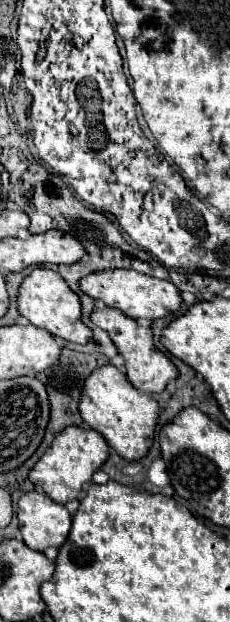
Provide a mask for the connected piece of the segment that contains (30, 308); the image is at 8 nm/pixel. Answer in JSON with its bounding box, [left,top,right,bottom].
[17,267,91,343]

